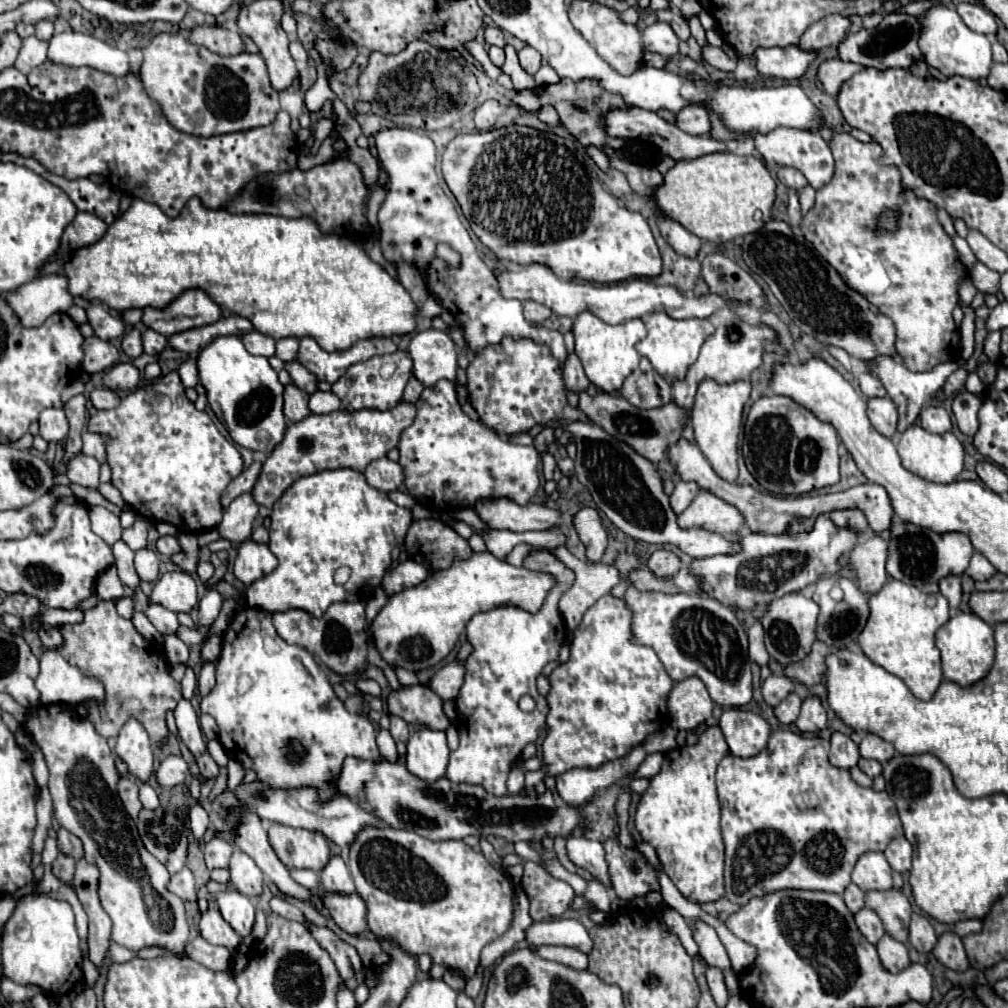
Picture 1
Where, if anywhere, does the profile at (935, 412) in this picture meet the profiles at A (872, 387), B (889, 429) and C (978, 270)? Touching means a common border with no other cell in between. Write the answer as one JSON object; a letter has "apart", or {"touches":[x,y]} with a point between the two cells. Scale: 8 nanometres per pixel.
{"A":"apart","B":"apart","C":"apart"}

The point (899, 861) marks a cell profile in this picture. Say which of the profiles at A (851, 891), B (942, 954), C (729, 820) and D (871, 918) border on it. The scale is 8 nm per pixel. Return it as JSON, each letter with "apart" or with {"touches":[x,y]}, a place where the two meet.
{"A":"apart","B":"apart","C":{"touches":[890,841]},"D":"apart"}

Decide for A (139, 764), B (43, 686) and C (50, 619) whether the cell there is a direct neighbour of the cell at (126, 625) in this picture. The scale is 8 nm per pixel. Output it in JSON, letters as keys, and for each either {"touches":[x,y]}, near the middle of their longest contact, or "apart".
{"A":{"touches":[141,724]},"B":{"touches":[86,675]},"C":{"touches":[73,623]}}

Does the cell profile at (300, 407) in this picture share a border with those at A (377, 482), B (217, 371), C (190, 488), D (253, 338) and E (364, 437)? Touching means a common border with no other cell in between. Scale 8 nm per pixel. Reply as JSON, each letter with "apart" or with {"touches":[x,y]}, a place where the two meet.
{"A":"apart","B":{"touches":[283,405]},"C":"apart","D":"apart","E":{"touches":[300,419]}}

